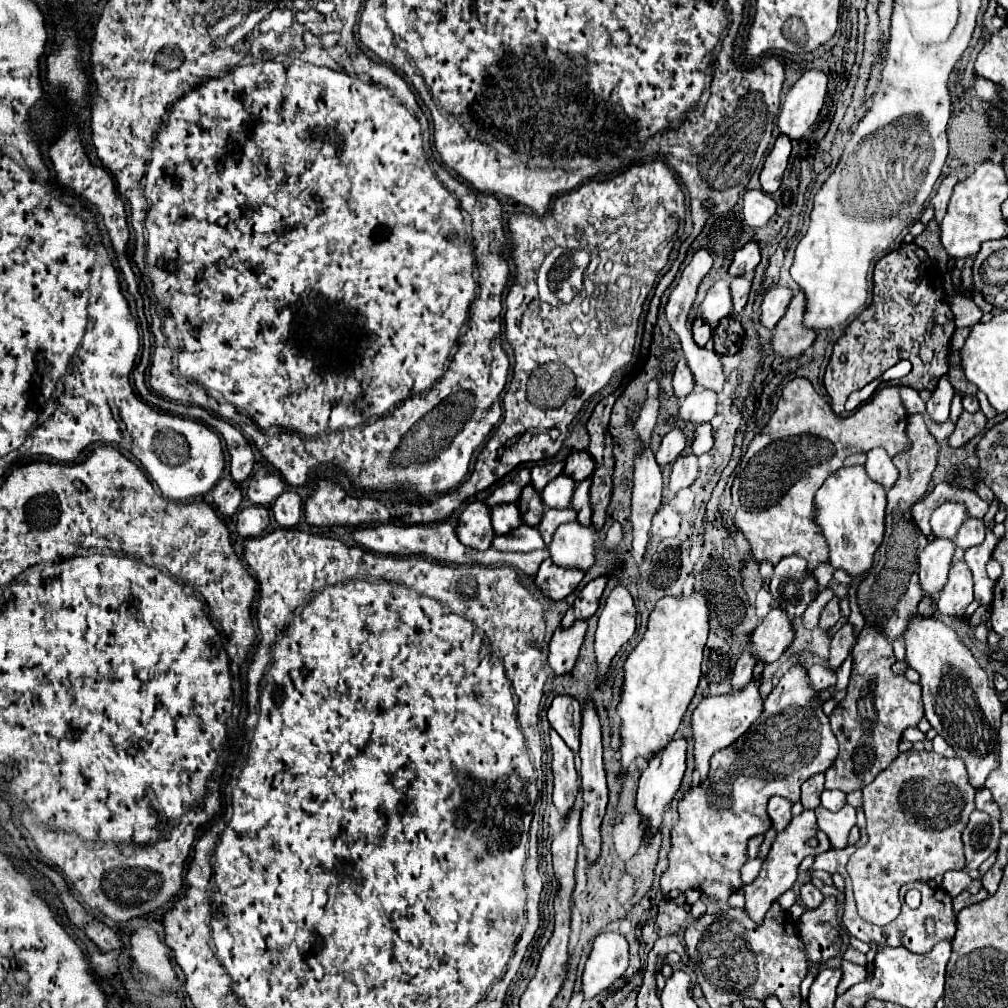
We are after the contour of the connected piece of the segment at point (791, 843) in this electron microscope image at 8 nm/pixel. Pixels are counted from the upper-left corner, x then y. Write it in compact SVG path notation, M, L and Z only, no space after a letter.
M803 810L803 814L795 816L791 822L789 822L789 828L785 828L785 832L777 834L765 862L763 862L763 868L761 868L761 874L757 876L757 880L753 884L747 884L743 886L743 892L745 892L745 910L749 912L749 916L759 924L765 916L765 912L769 910L771 902L775 902L783 892L787 892L795 880L797 880L797 872L799 872L799 864L803 862L805 856L809 854L821 854L825 850L829 850L831 844L829 844L829 838L825 836L825 832L821 832L817 828L817 822L815 822L815 812L813 810Z

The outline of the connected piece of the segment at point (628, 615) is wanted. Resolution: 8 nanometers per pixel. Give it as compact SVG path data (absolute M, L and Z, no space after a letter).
M617 584L605 602L595 634L595 656L601 676L605 676L609 662L633 634L635 604L629 590L623 584Z

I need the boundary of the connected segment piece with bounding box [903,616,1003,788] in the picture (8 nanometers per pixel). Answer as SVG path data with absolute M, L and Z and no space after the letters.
M917 616L903 638L907 644L907 662L921 674L925 716L931 728L935 728L965 762L969 784L981 788L989 772L999 766L999 718L1003 704L997 692L989 686L987 674L975 662L969 648L941 620L923 620Z

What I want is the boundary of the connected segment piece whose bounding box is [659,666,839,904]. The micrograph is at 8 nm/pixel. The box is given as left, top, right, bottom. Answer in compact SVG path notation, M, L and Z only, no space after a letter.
M793 666L765 698L761 724L753 726L745 736L733 742L729 748L719 750L711 758L709 778L695 790L689 790L679 800L679 820L671 830L669 866L661 874L661 894L671 900L671 894L685 894L687 890L699 890L711 904L727 902L727 898L741 888L741 866L747 862L747 840L757 834L765 834L771 824L767 816L767 802L771 796L785 796L791 802L801 798L801 784L817 772L825 772L837 758L839 744L829 728L829 718L815 702L817 690L807 686L803 666Z

